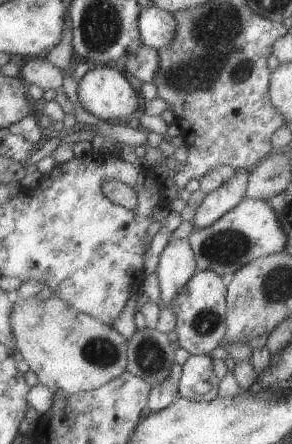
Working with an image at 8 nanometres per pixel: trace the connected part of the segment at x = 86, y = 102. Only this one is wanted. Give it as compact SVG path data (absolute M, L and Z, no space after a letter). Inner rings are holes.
M90 65L88 70L77 81L76 96L79 105L90 116L99 119L102 124L107 120L130 118L132 112L138 108L138 92L136 85L126 81L118 69L106 65Z

